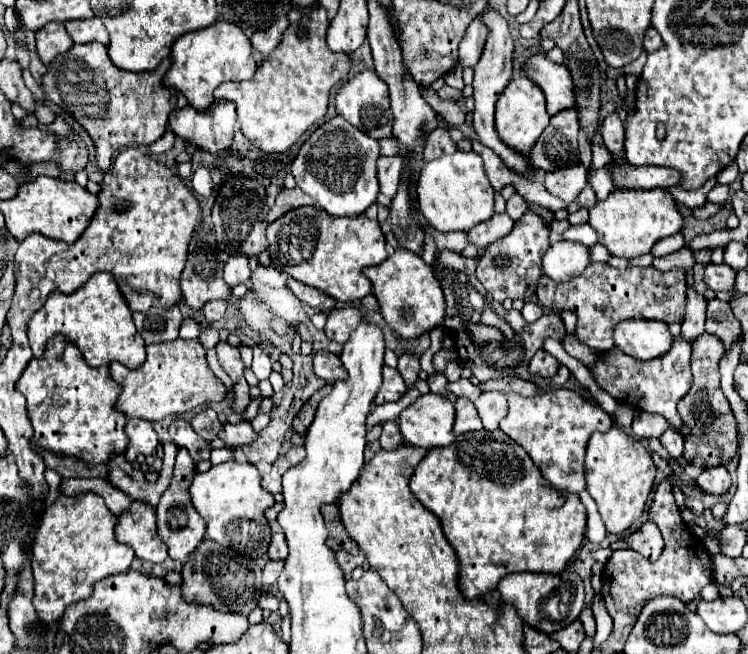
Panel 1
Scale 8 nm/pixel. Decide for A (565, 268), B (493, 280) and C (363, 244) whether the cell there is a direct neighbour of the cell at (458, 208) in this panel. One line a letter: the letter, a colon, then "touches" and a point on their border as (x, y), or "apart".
A: apart
B: apart
C: apart

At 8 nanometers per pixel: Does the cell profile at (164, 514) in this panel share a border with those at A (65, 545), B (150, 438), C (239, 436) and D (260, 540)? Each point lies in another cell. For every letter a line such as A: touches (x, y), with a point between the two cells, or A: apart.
A: apart
B: apart
C: apart
D: touches (194, 507)

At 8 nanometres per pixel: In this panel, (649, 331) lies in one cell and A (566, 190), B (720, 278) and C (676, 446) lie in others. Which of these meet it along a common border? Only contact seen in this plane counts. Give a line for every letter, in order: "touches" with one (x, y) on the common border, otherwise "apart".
A: apart
B: apart
C: apart

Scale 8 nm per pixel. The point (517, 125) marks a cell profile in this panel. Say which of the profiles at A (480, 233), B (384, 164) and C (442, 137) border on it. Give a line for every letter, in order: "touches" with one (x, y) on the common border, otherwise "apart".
A: apart
B: apart
C: apart

